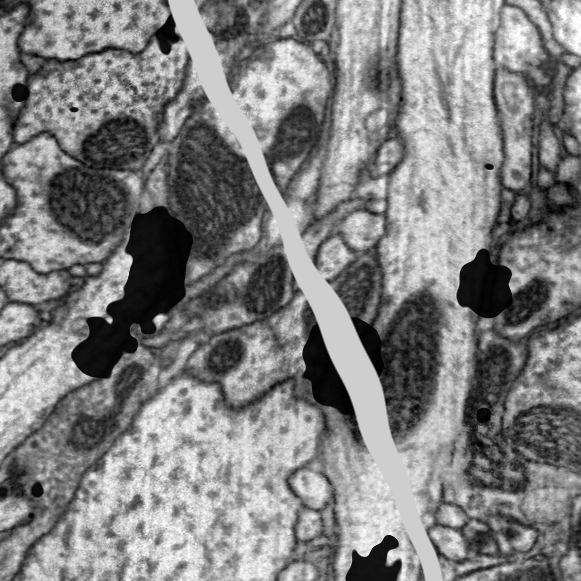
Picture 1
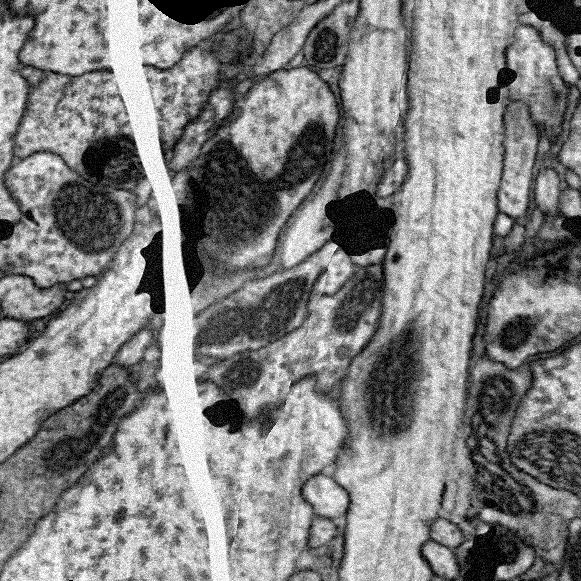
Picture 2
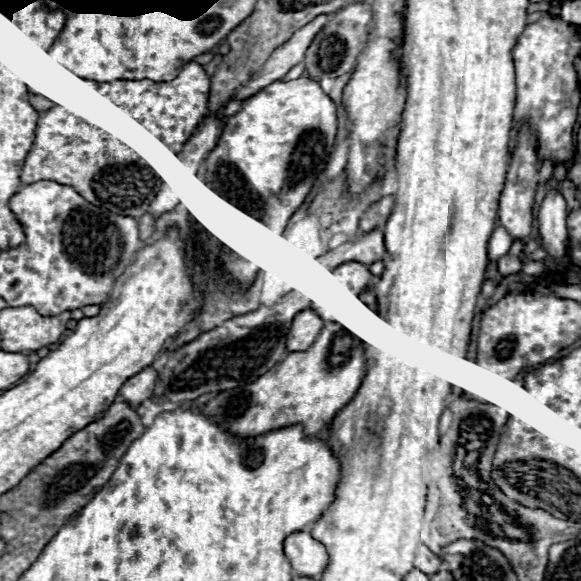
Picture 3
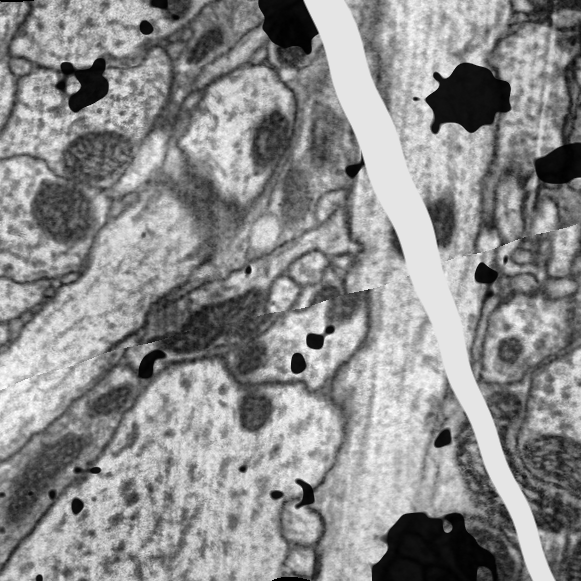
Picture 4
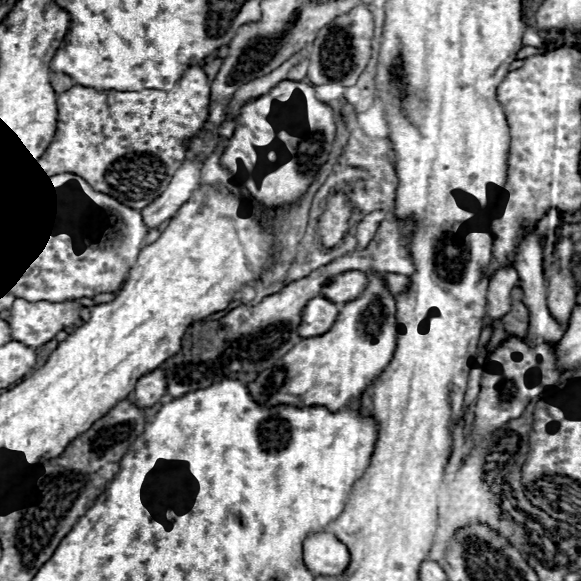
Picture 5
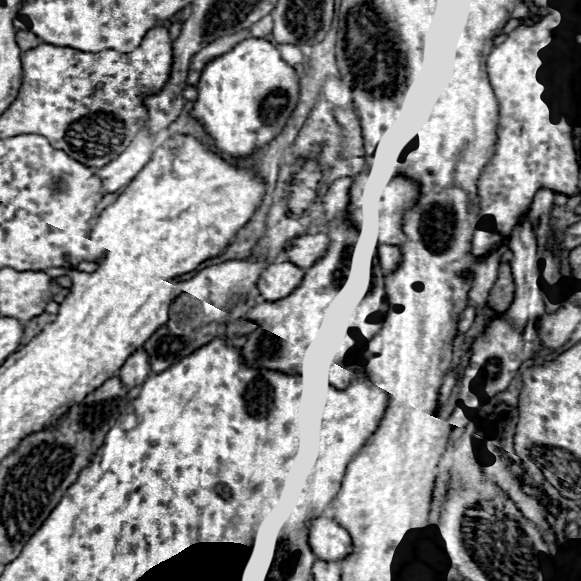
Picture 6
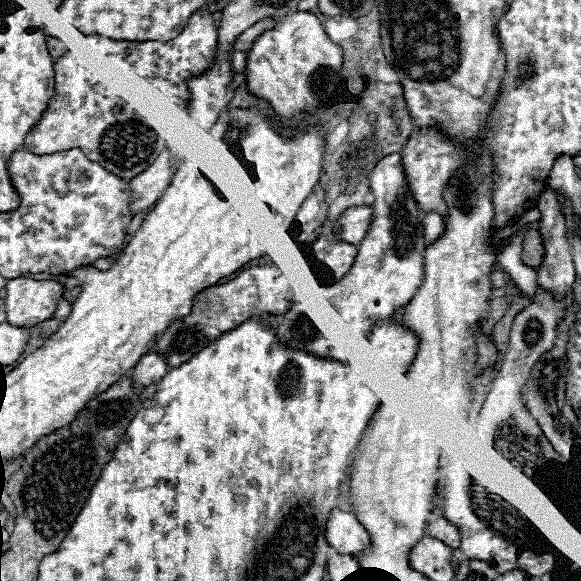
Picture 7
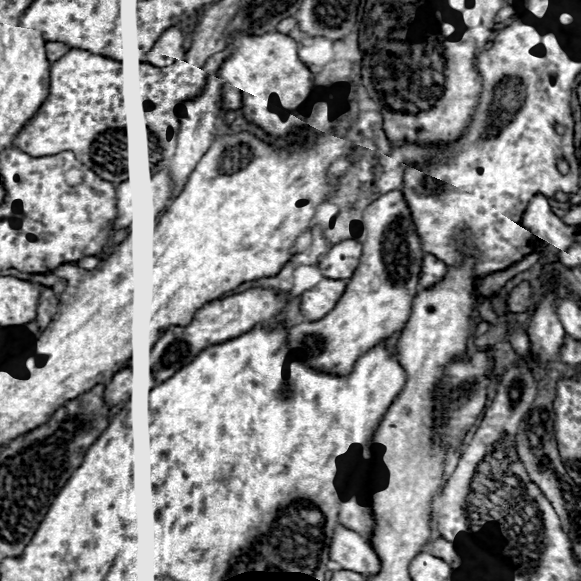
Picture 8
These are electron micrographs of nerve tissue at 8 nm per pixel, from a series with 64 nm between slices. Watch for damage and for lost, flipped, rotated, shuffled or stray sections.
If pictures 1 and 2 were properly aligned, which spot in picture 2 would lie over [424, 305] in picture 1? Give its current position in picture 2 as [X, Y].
[416, 325]

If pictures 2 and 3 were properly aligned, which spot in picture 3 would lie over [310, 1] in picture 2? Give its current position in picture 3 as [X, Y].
[310, 14]

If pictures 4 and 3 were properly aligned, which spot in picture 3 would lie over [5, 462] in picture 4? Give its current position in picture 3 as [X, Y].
[6, 493]

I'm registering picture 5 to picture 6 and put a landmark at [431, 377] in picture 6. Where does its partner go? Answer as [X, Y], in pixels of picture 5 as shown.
[445, 408]

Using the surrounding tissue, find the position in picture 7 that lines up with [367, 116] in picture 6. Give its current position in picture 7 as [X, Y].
[412, 92]

